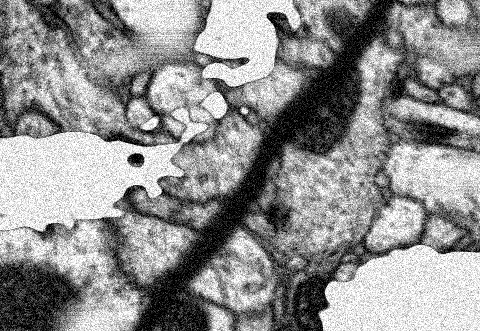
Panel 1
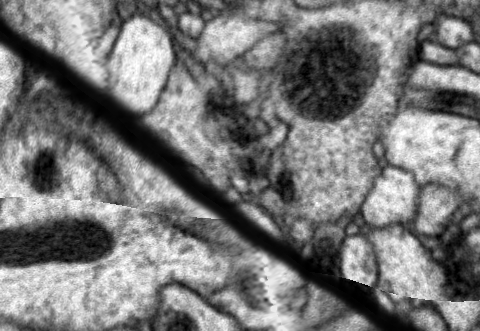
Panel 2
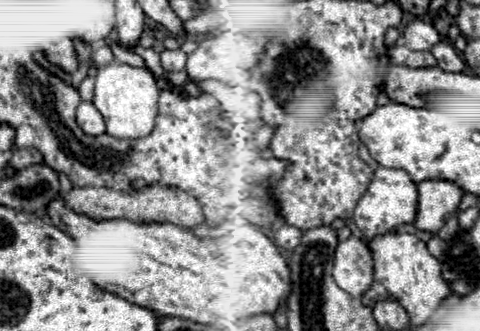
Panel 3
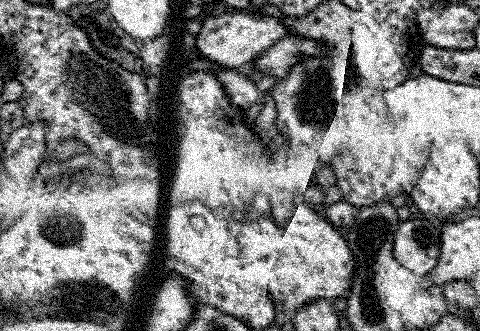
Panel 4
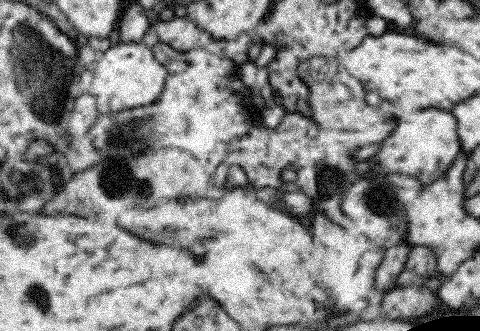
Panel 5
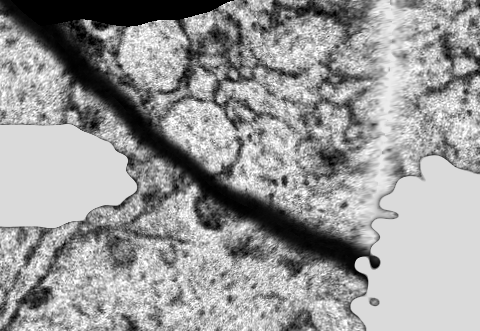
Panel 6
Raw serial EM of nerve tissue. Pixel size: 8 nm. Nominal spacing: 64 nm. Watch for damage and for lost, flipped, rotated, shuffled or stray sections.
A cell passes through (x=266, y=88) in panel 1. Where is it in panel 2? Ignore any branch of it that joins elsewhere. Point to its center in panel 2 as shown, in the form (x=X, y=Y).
(x=230, y=36)

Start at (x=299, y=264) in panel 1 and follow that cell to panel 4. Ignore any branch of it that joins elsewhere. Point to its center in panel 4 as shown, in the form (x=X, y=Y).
(x=343, y=214)

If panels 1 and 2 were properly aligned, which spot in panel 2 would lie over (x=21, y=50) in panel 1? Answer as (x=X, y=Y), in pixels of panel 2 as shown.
(x=16, y=20)

